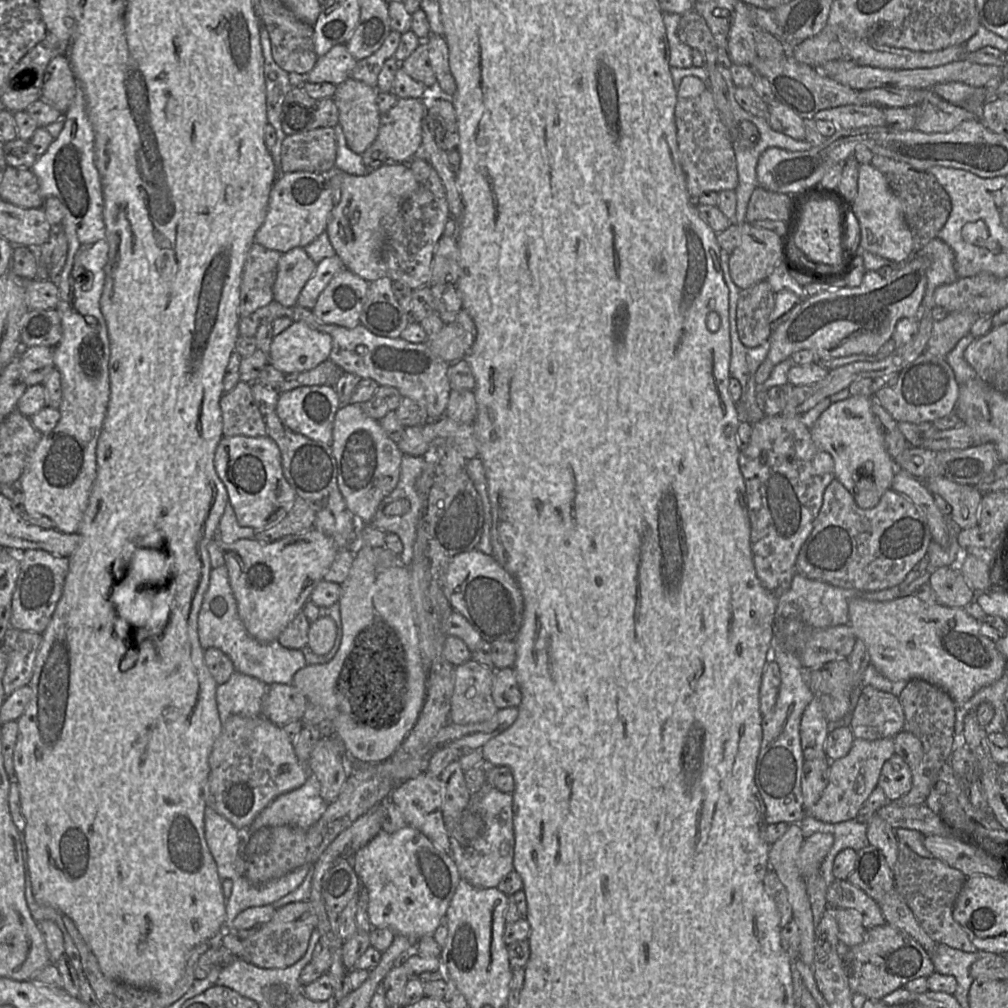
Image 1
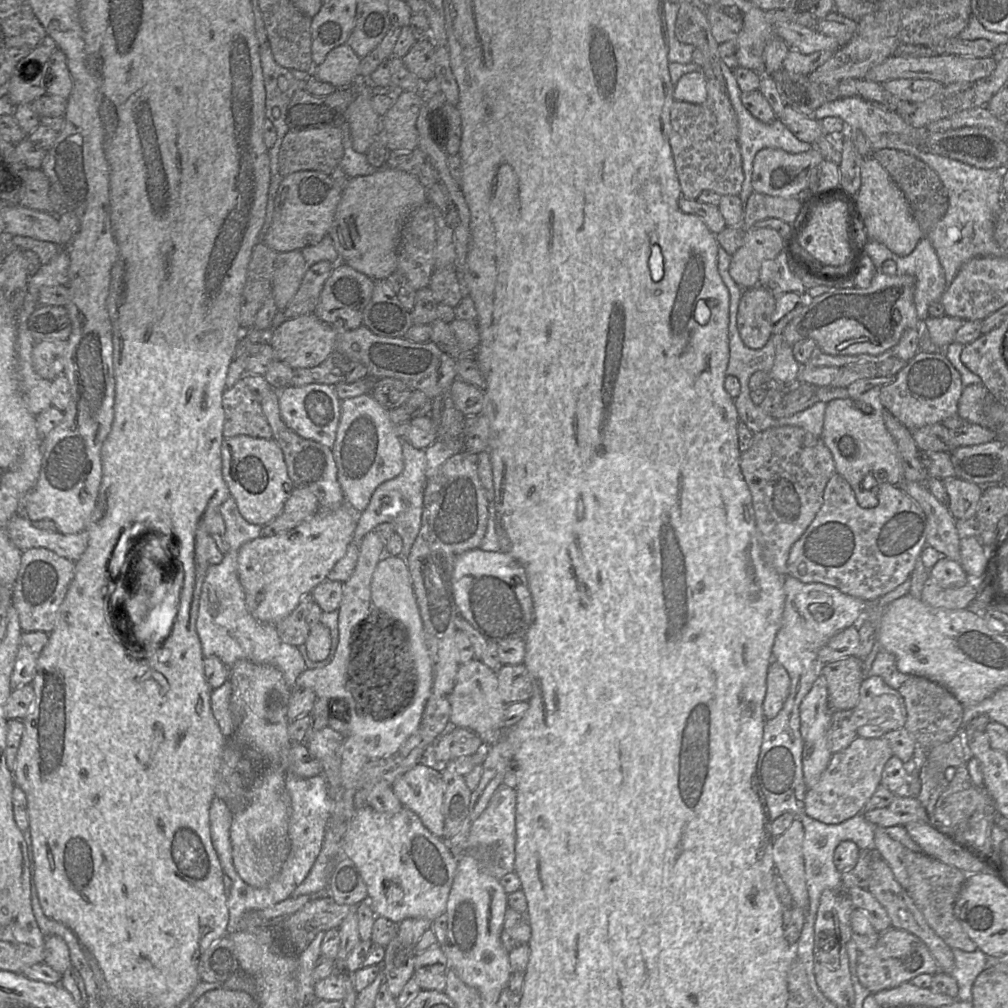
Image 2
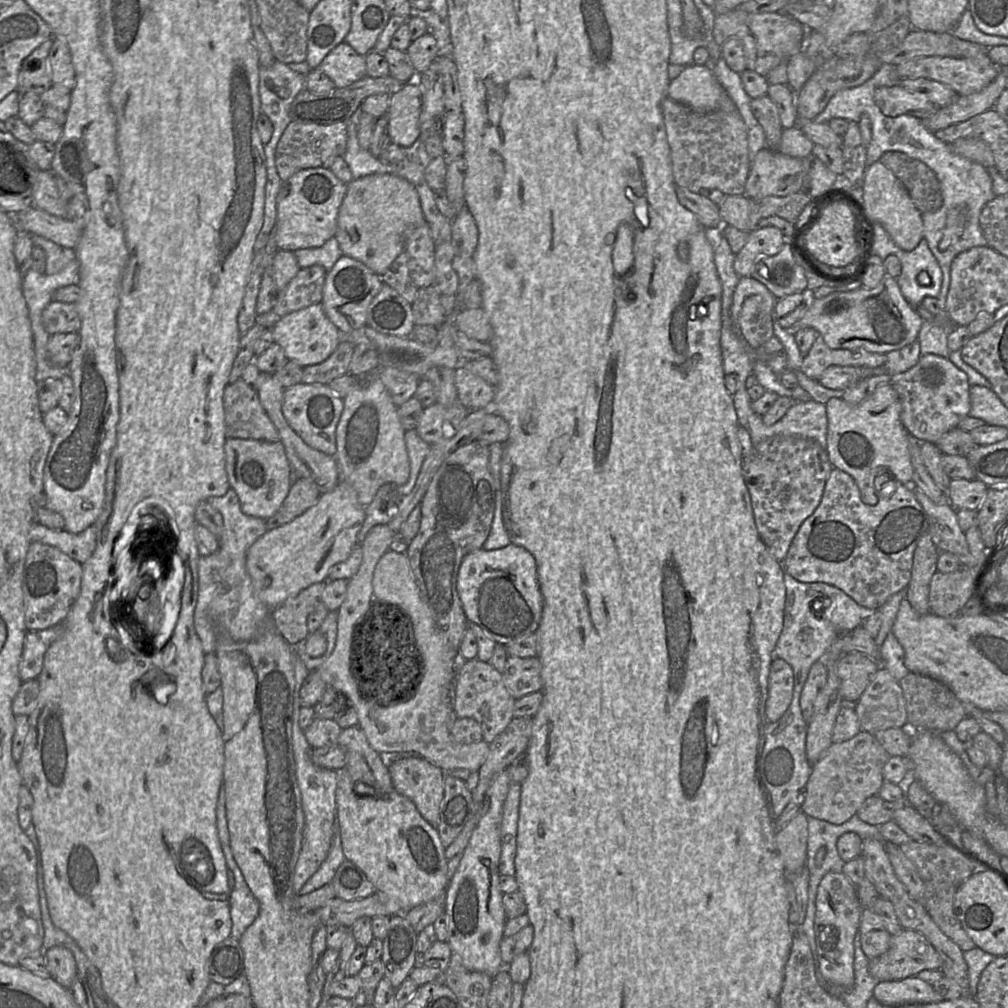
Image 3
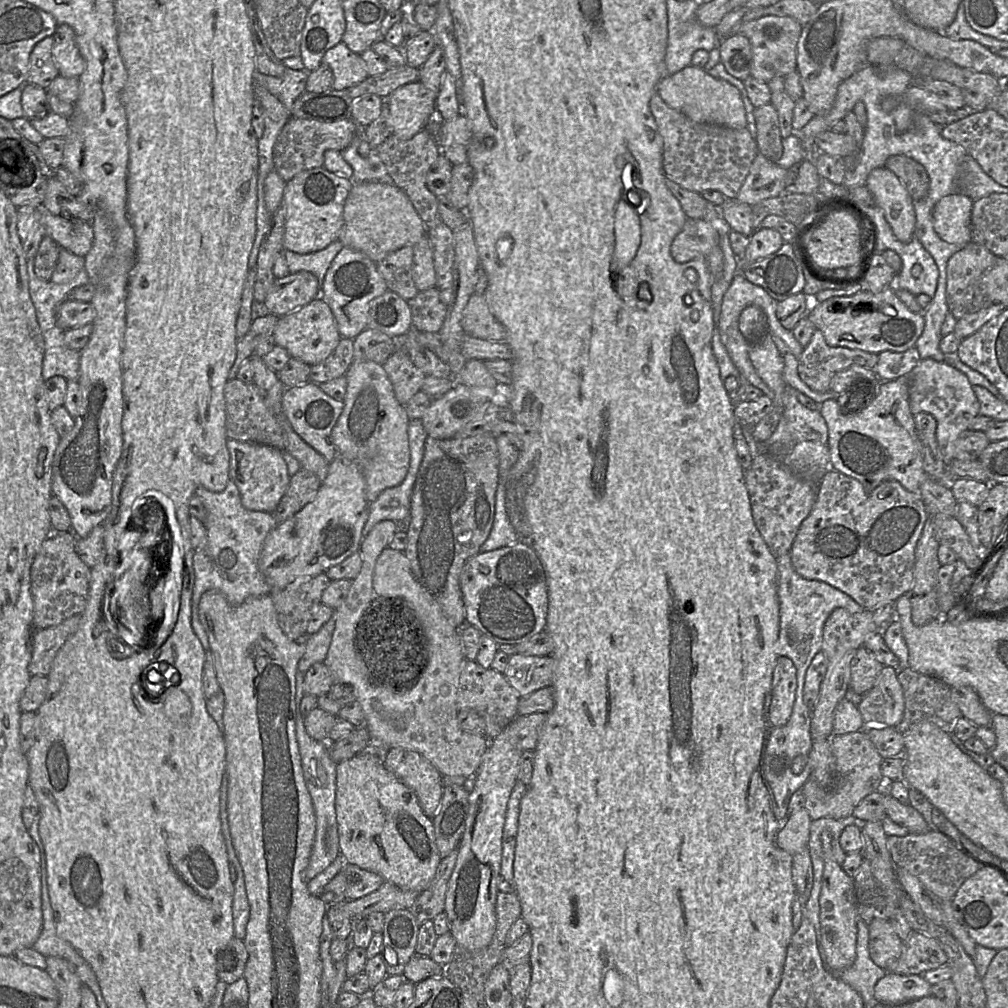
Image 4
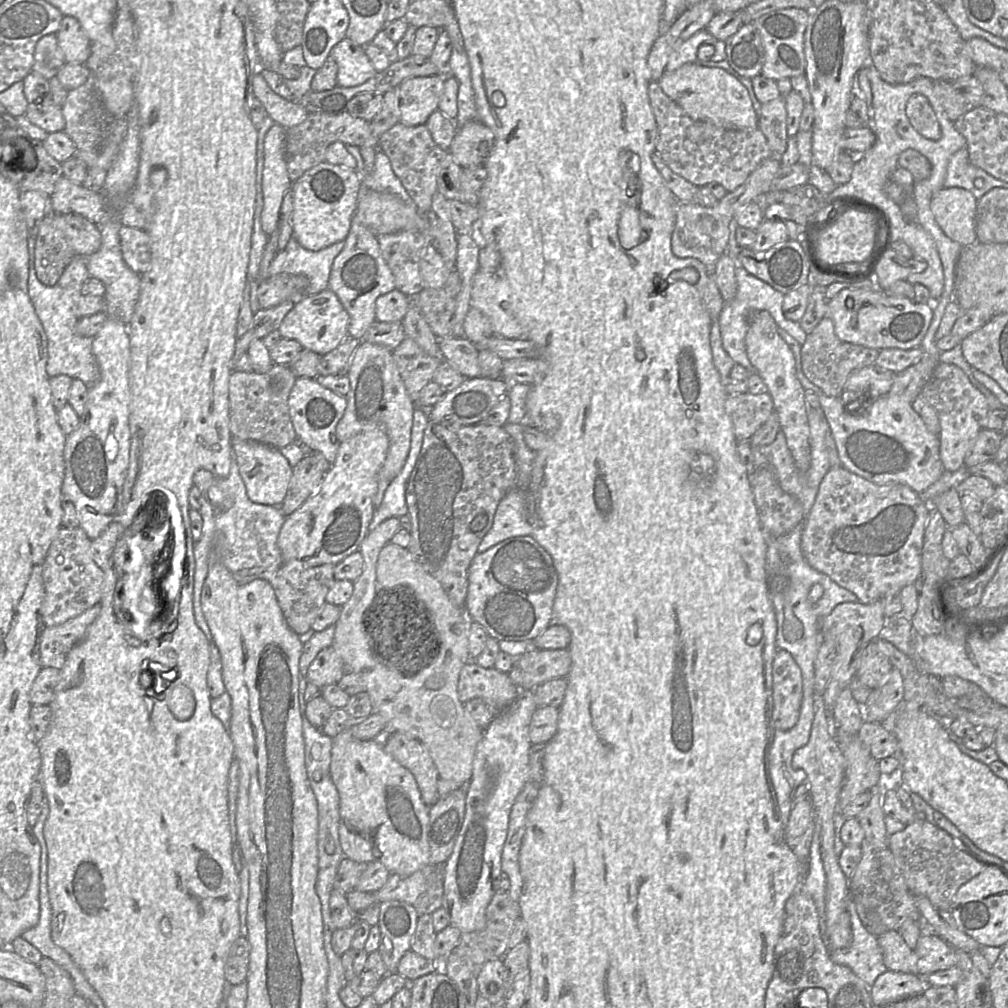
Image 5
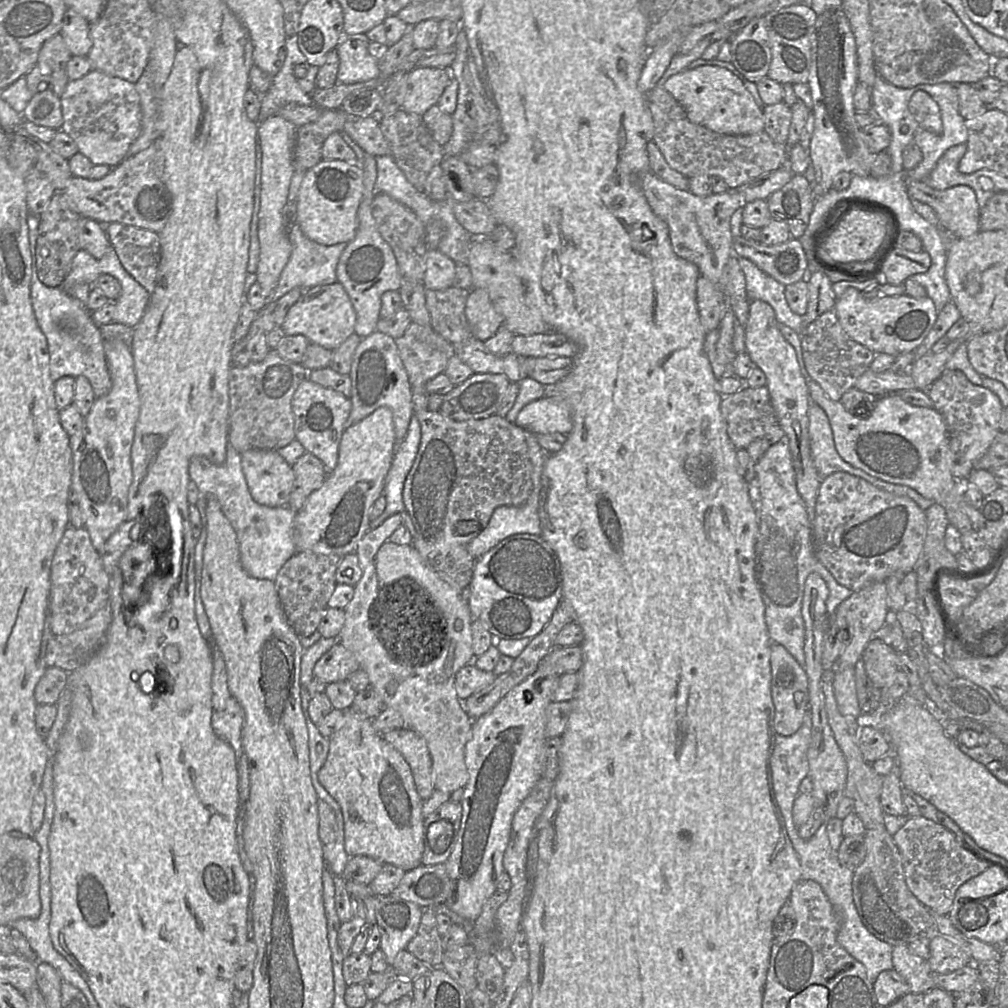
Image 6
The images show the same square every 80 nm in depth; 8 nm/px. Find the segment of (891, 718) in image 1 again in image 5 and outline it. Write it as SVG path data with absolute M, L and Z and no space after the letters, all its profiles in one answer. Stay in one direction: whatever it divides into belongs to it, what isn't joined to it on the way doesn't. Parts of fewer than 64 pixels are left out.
M893 668L882 685L872 689L868 700L861 705L863 722L882 723L903 700L904 686L901 672Z

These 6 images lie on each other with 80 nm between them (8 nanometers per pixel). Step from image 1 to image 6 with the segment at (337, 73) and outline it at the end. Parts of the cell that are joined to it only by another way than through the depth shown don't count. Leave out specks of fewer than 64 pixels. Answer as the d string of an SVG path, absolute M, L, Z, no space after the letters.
M344 36L337 45L338 83L354 84L380 77L379 61L369 54L368 42L365 36Z

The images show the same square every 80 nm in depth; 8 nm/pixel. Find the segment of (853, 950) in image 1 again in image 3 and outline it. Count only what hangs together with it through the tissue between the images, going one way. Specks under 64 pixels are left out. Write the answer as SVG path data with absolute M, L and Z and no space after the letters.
M902 930L891 935L890 946L882 955L869 960L869 972L878 981L897 981L916 976L923 970L938 970L942 960L933 945L924 935L913 930Z

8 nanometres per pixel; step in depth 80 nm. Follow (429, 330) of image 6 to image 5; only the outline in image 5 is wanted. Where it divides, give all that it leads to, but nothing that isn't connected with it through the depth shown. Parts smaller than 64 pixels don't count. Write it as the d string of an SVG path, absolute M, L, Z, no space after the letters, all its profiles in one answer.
M408 337L404 338L392 354L409 397L417 403L420 392L432 381L434 372L442 361L429 356Z

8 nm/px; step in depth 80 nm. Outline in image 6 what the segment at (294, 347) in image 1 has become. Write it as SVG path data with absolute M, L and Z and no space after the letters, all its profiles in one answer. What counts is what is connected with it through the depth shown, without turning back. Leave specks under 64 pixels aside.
M336 282L304 290L297 303L288 311L281 328L286 336L303 335L309 339L311 344L316 344L329 350L335 350L354 334L355 323L356 313L350 298L342 284Z

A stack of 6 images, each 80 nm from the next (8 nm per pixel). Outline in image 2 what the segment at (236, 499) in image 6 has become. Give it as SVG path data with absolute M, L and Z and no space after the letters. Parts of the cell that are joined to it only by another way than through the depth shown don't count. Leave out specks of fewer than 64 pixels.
M230 496L220 507L225 523L225 537L229 550L221 563L209 565L202 585L196 631L200 638L204 657L215 656L226 666L238 660L268 664L280 670L288 686L296 686L297 677L306 669L305 662L296 646L286 644L271 623L261 623L248 611L244 589L238 576L238 552L242 545L258 538L262 526L247 522Z

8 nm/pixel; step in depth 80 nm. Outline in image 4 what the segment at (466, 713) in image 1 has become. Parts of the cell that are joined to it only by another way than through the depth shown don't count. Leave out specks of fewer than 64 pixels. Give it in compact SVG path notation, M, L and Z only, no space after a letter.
M467 660L462 665L457 691L459 710L473 709L485 721L485 736L493 739L518 715L517 708L521 696L510 685L503 673L493 668L484 668L475 660Z

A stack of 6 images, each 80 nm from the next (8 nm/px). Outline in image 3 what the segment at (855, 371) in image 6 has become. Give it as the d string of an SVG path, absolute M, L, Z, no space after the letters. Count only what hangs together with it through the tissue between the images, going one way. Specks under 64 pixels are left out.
M818 335L810 348L807 355L804 357L800 370L809 378L818 380L822 373L830 366L857 366L857 367L880 367L886 361L886 354L868 352L863 348L849 349L832 349L828 347L822 336Z

